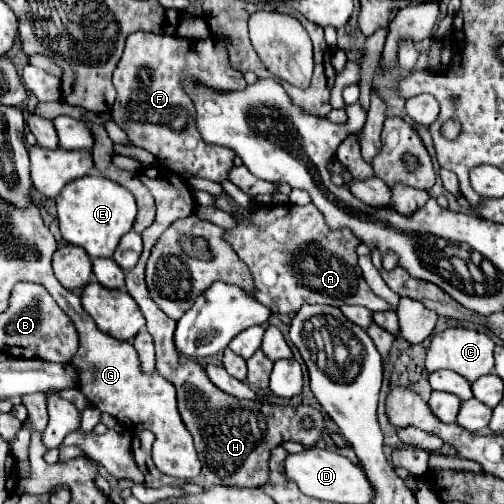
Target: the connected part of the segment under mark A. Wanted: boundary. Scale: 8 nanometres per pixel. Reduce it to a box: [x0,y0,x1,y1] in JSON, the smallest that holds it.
[215,192,391,314]

